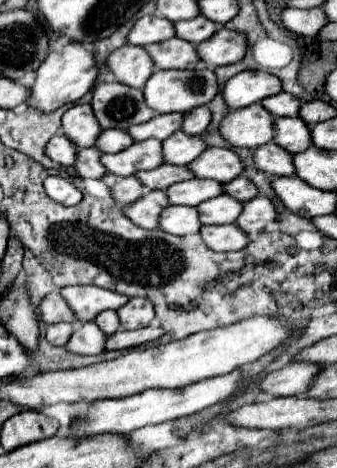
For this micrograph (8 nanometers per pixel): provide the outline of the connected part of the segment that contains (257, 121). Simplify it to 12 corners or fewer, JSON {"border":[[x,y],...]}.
{"border":[[252,104],[232,110],[220,134],[232,146],[260,148],[274,136],[274,116]]}

